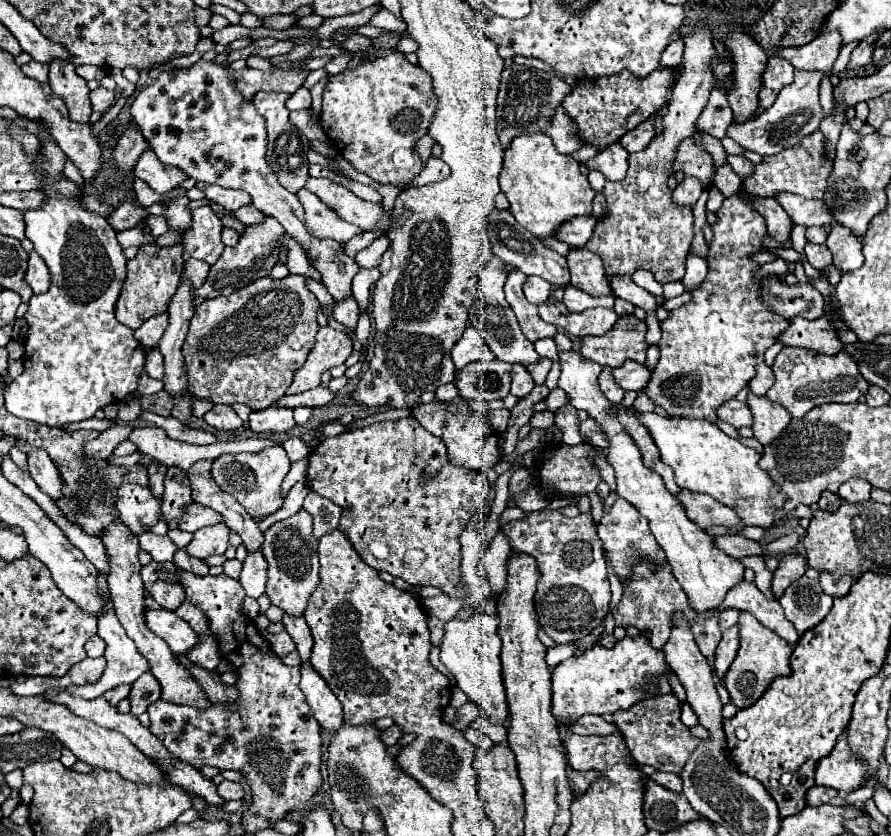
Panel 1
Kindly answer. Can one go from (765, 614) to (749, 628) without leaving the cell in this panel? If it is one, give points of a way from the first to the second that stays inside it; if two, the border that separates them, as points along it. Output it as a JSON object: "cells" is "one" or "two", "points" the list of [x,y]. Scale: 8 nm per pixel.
{"cells":"two","points":[[741,611],[750,612],[762,626],[775,632],[793,647]]}

